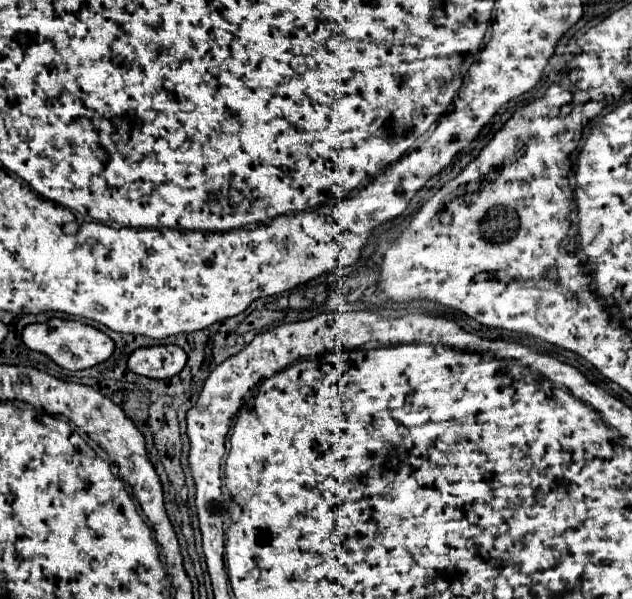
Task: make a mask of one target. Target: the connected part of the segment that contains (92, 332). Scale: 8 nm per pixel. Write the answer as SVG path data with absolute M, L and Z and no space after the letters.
M52 318L48 322L36 322L36 324L28 324L22 330L22 342L36 352L46 354L50 360L54 360L58 366L66 368L66 370L86 370L92 368L104 360L110 358L110 354L114 352L114 342L100 330L76 322L76 320L60 320L60 318Z

